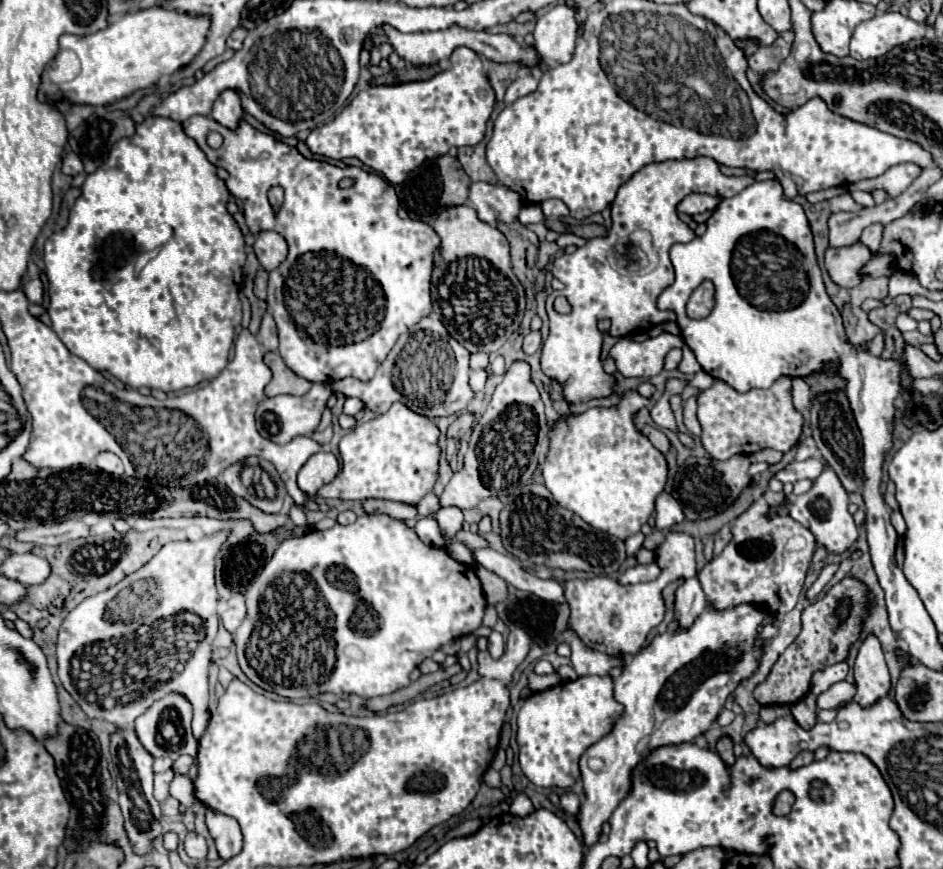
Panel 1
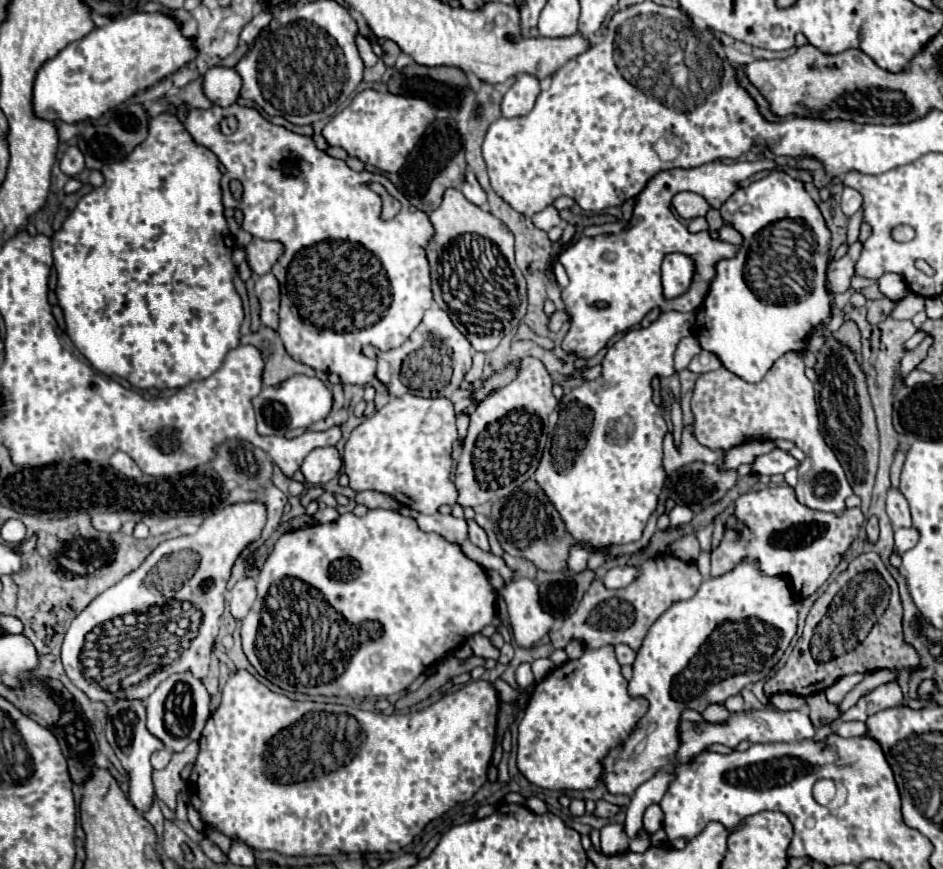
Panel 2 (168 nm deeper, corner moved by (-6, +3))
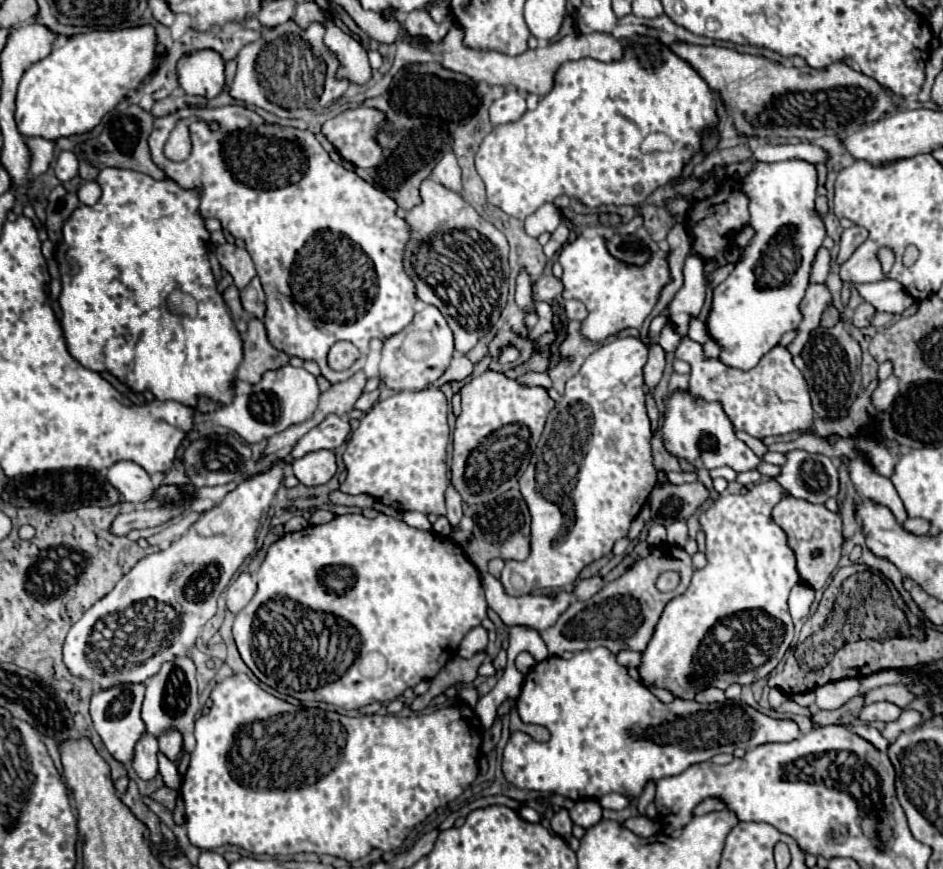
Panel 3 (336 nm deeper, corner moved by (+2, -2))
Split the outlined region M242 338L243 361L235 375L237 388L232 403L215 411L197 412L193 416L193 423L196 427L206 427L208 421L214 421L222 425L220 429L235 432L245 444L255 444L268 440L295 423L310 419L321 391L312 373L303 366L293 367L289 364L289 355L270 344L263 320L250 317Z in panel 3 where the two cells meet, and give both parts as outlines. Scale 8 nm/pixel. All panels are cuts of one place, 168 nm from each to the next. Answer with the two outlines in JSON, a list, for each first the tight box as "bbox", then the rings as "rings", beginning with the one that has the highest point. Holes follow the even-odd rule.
[{"bbox":[236,317,289,383],"rings":[[[250,317],[242,338],[243,361],[238,366],[236,380],[259,383],[265,371],[280,369],[289,364],[289,355],[270,344],[263,320]]]},{"bbox":[193,364,319,444],"rings":[[[286,364],[280,369],[265,371],[259,383],[247,383],[237,380],[237,388],[230,406],[221,406],[215,411],[193,416],[195,426],[206,427],[208,421],[222,425],[220,429],[235,432],[245,444],[259,443],[286,430],[295,423],[303,423],[314,414],[319,395],[317,378],[303,366],[293,367]]]}]

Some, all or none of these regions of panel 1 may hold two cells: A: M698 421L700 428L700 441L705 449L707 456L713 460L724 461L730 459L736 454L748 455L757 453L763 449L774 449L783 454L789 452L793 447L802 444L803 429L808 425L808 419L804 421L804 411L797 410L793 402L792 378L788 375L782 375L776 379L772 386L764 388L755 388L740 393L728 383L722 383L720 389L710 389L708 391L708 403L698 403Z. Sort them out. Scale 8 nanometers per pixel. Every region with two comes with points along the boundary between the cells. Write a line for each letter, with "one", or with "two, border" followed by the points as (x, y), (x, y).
A: one

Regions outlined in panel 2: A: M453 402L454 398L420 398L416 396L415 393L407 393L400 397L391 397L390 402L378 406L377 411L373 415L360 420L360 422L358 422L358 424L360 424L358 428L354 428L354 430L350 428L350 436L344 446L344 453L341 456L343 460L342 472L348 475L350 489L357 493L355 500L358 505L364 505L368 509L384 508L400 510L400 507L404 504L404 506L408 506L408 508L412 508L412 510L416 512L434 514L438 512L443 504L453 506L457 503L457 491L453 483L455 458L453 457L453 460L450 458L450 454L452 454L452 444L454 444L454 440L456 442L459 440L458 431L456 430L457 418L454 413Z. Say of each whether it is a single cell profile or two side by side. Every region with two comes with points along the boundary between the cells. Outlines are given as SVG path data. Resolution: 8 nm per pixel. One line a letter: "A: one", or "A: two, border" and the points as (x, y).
A: two, border (357, 493), (362, 490), (381, 491), (394, 497), (401, 504)

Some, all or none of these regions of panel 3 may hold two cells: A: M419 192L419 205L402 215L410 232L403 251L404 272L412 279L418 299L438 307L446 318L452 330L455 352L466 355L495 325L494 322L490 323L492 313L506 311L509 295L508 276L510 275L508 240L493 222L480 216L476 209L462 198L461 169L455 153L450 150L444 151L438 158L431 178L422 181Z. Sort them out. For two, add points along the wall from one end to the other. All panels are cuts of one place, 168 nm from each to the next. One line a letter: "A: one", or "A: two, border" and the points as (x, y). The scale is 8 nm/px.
A: two, border (431, 178), (437, 180), (443, 186), (460, 192)

